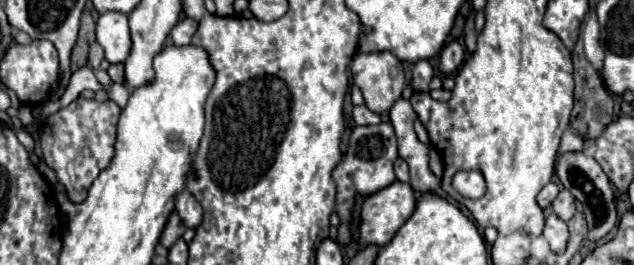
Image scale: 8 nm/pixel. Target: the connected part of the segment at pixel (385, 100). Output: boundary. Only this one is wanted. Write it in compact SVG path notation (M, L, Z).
M390 51L358 53L352 61L352 79L360 87L366 107L374 113L388 111L406 85L402 61Z

